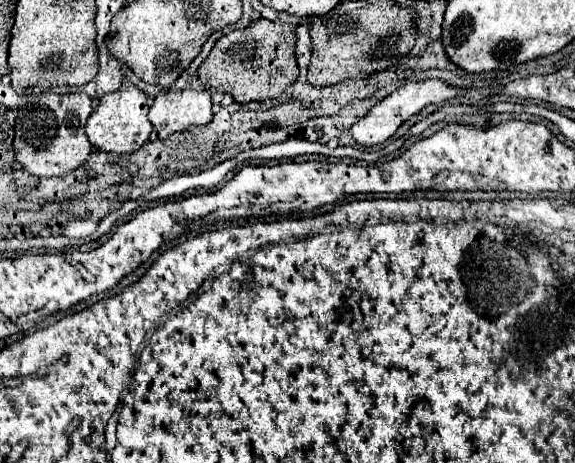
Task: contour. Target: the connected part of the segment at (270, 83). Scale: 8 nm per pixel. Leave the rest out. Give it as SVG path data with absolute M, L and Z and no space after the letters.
M260 17L242 31L230 31L216 41L210 57L200 65L198 77L206 87L230 93L238 103L278 97L298 79L296 27Z

